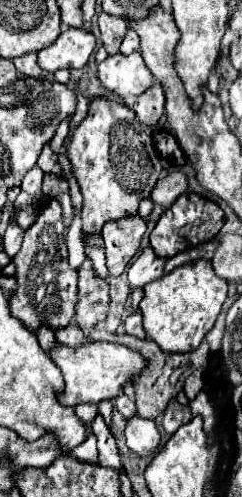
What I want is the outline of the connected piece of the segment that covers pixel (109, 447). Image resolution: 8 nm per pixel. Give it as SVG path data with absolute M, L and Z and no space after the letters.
M98 413L98 415L94 417L94 421L90 423L90 429L92 429L92 433L94 433L96 439L98 439L100 465L120 469L120 455L118 455L118 449L116 449L116 439L112 437L112 433L110 433L110 429L106 427L104 417L102 417L100 413Z

